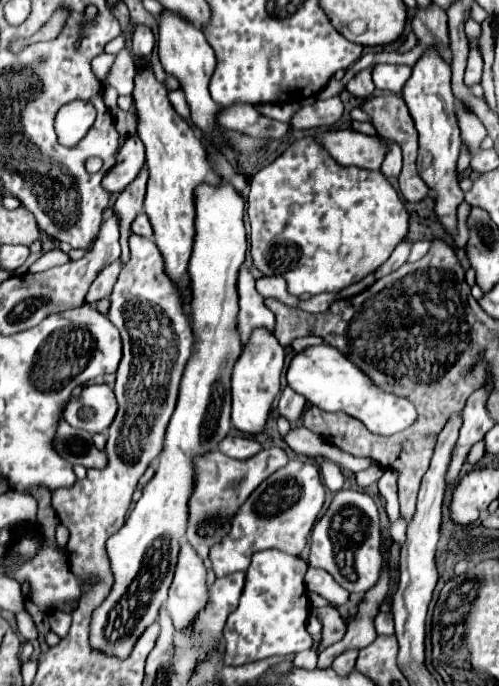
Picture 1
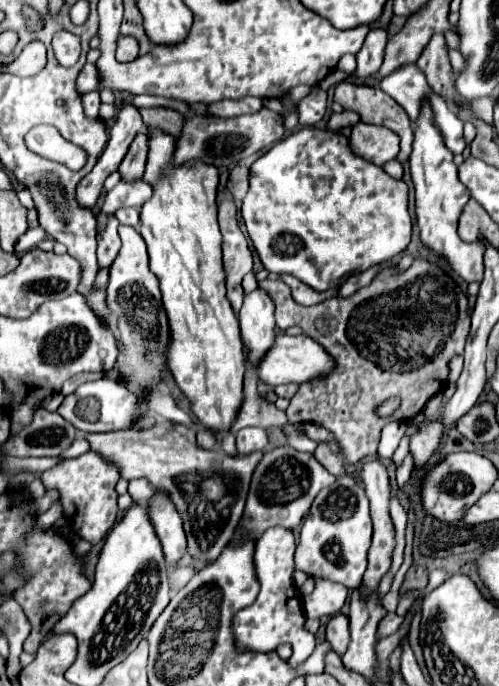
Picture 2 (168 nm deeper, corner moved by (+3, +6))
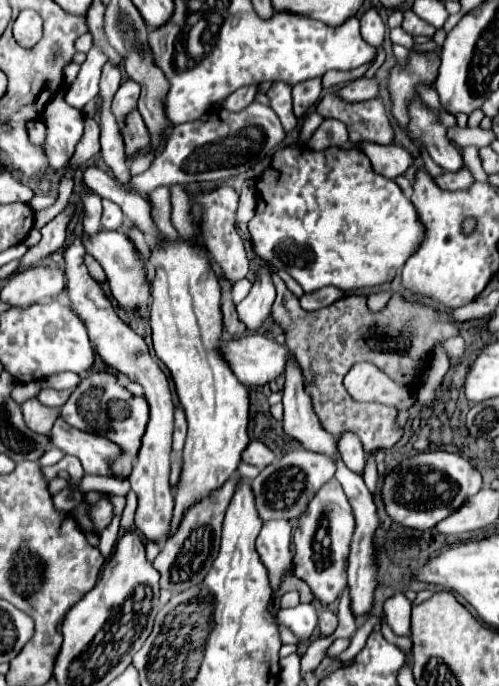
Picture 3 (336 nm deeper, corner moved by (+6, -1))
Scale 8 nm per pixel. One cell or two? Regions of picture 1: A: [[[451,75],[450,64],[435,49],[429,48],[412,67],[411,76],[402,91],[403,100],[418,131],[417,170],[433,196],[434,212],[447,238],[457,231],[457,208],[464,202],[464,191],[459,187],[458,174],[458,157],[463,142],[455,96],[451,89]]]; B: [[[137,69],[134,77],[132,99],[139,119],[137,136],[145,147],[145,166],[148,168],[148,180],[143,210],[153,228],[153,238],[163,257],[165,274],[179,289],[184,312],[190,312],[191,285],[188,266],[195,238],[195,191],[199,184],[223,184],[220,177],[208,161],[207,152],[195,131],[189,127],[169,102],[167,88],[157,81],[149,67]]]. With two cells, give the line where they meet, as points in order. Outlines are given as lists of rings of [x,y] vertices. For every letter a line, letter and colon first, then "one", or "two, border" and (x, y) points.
A: one
B: one

